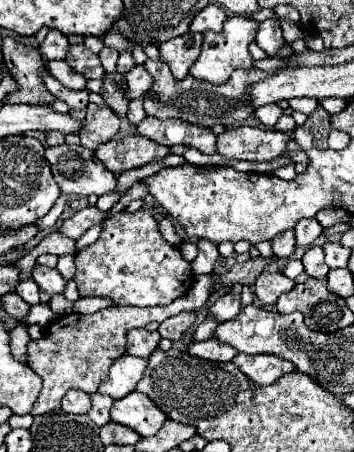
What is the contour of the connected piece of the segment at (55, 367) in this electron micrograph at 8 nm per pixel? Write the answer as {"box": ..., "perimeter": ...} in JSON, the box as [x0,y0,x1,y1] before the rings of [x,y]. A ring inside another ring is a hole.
{"box":[27,275,213,415],"perimeter":[[[201,275],[201,281],[197,281],[185,297],[179,297],[177,301],[165,305],[165,307],[111,307],[103,309],[93,315],[81,315],[81,313],[69,313],[53,319],[53,323],[45,329],[41,339],[29,341],[27,349],[27,365],[41,377],[43,387],[41,393],[31,409],[31,415],[45,415],[51,411],[61,409],[61,399],[69,389],[81,389],[87,395],[95,395],[99,383],[107,377],[109,367],[115,359],[127,355],[127,333],[131,329],[143,329],[147,323],[157,321],[163,323],[165,319],[179,315],[181,311],[199,311],[209,295],[211,295],[213,279],[209,275]]]}

